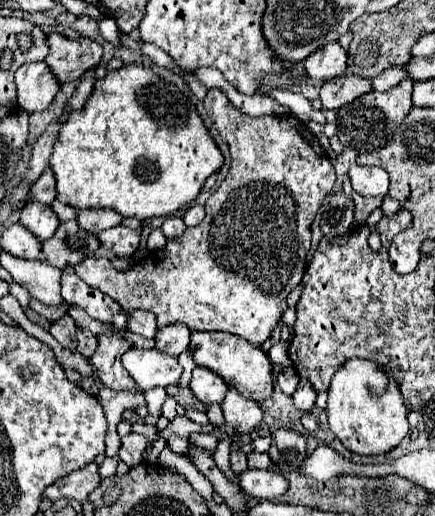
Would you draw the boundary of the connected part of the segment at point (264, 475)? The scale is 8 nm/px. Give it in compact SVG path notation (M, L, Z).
M244 470L240 474L240 486L256 500L276 500L288 490L288 482L274 470Z

